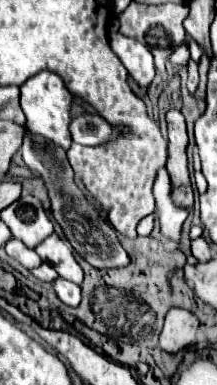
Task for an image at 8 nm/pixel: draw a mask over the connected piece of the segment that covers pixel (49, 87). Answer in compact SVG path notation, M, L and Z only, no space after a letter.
M41 71L21 85L21 109L27 117L27 127L35 135L43 135L45 139L49 139L49 141L53 141L65 149L69 149L69 145L71 145L71 137L69 137L71 101L73 101L73 97L65 89L61 77L51 73L51 71Z

